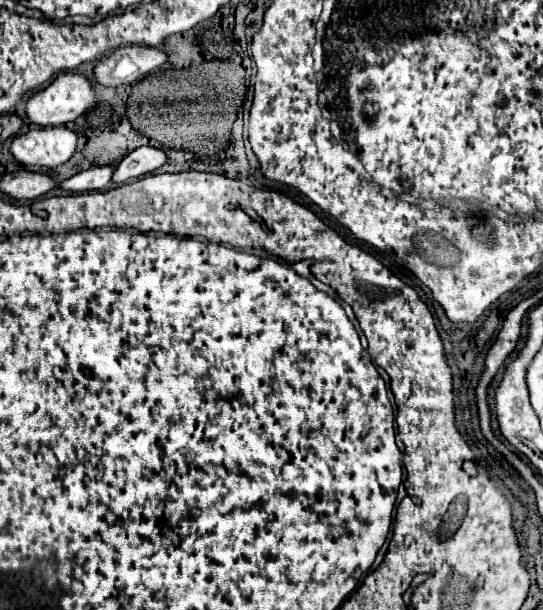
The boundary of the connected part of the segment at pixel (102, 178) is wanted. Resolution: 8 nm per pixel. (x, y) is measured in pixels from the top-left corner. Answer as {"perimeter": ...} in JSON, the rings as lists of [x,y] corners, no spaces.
{"perimeter":[[[94,166],[60,182],[60,188],[72,194],[104,190],[112,184],[112,174],[114,174],[114,166]]]}

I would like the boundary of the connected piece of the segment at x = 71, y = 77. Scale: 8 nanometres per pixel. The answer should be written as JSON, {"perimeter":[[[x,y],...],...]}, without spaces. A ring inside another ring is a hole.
{"perimeter":[[[66,72],[56,76],[44,90],[28,98],[26,116],[32,124],[38,124],[38,126],[60,126],[60,124],[76,120],[78,116],[84,116],[94,106],[94,102],[96,102],[96,96],[94,96],[90,80],[82,74]]]}

